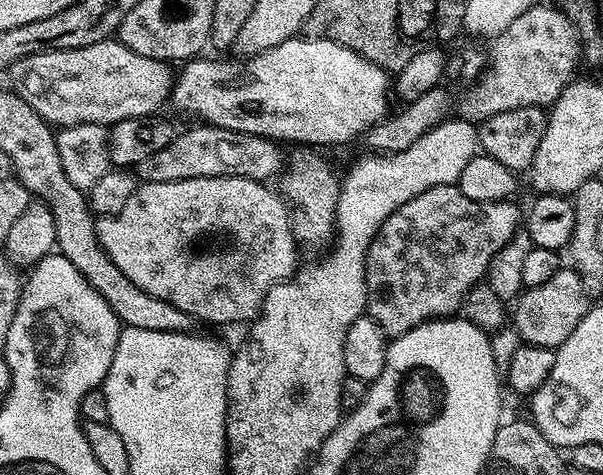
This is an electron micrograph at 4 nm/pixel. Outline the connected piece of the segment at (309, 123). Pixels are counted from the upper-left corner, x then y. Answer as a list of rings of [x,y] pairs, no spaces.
[[[296,36],[277,44],[271,50],[266,50],[260,54],[252,54],[246,59],[247,62],[235,74],[235,66],[231,62],[214,62],[208,56],[199,56],[194,60],[188,61],[183,71],[178,71],[171,88],[170,105],[175,105],[177,109],[184,110],[187,114],[192,114],[195,120],[208,126],[217,128],[229,128],[233,132],[245,132],[246,134],[256,134],[262,138],[278,140],[280,143],[299,142],[295,144],[306,144],[311,148],[323,148],[319,146],[335,146],[338,142],[347,142],[350,138],[366,135],[367,131],[372,130],[376,124],[388,117],[387,110],[387,90],[389,94],[389,74],[388,71],[381,69],[377,64],[370,62],[369,59],[361,57],[357,52],[353,52],[344,46],[338,46],[336,42],[330,42],[327,38],[311,38],[308,40],[303,36]]]

